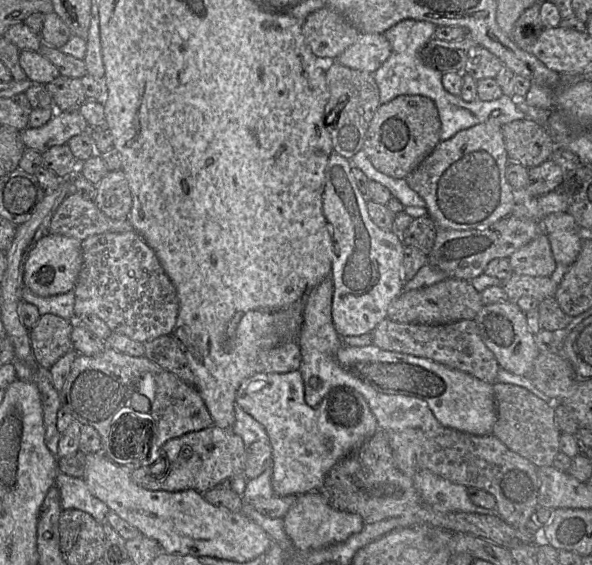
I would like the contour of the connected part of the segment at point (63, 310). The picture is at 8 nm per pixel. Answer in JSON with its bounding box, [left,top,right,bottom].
[22,286,75,320]

